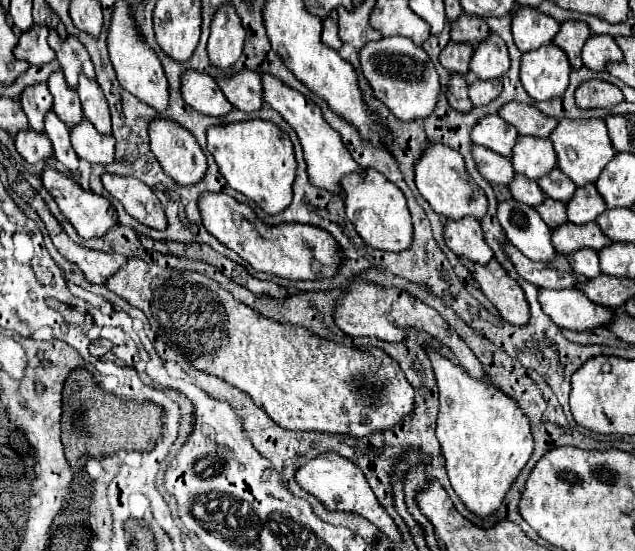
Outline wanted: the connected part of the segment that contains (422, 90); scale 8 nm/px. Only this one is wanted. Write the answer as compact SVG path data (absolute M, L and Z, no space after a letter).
M401 36L381 38L367 44L359 52L359 58L363 74L369 80L375 96L381 98L399 120L423 120L431 116L441 94L441 84L429 54L421 46Z

